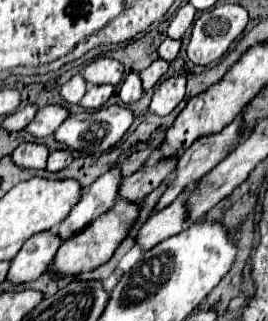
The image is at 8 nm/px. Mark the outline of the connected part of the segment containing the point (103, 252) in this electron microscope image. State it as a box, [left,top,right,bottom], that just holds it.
[50,200,140,276]

